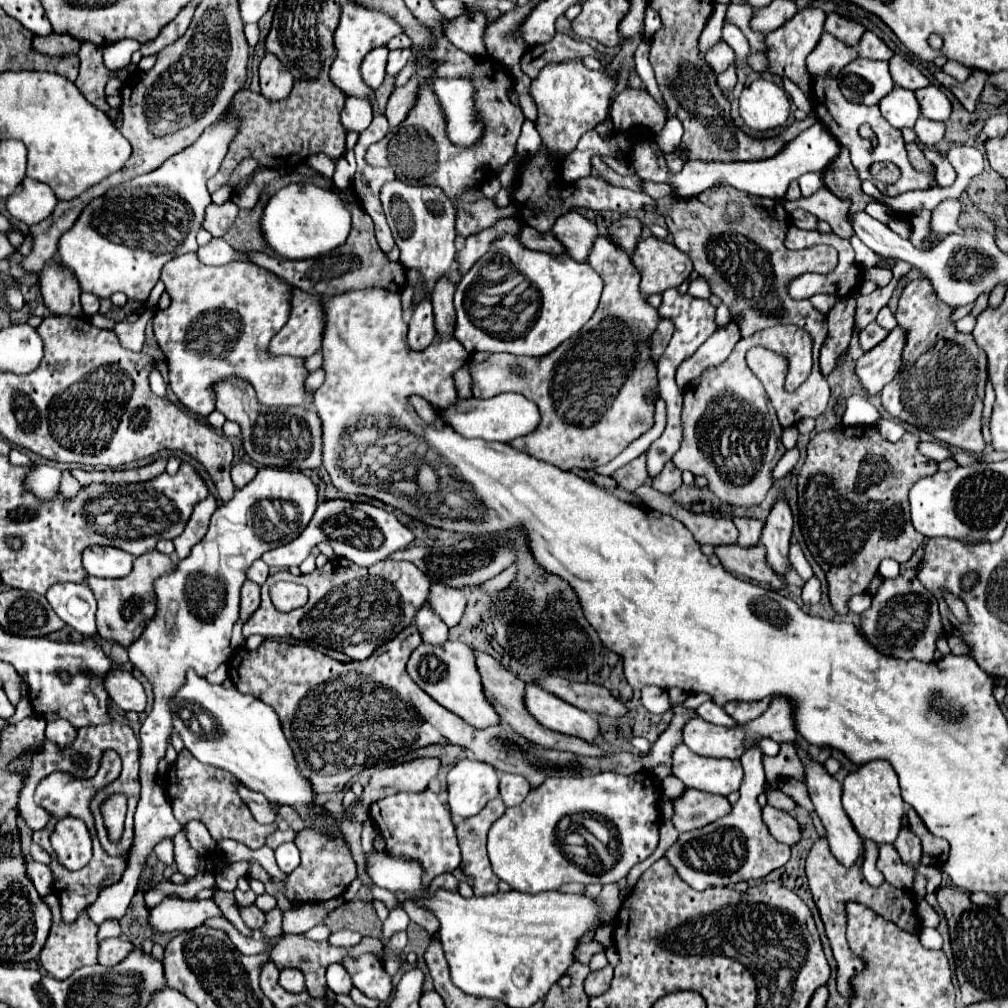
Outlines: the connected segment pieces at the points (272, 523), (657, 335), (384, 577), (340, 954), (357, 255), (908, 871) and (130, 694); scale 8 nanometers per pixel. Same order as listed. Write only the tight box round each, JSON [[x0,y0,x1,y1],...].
[[86,468,316,924],[652,318,674,360],[242,558,430,660],[272,934,384,998],[244,206,406,294],[876,844,916,888],[102,668,146,712]]

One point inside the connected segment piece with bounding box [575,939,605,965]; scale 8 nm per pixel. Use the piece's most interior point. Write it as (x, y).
(584, 952)

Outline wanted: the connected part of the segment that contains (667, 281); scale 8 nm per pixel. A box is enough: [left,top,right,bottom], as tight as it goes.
[632,236,692,296]

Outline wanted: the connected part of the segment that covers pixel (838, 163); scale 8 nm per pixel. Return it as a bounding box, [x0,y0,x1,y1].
[824,148,874,212]

